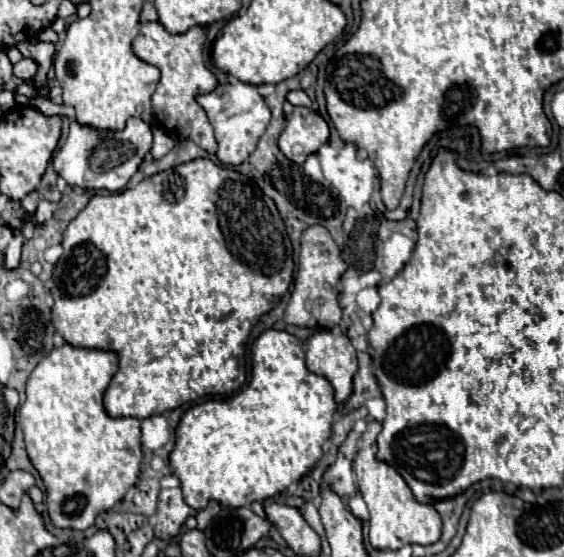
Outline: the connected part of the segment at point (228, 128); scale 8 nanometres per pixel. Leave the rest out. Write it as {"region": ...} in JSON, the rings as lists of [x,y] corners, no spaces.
{"region":[[[226,83],[218,85],[212,93],[200,95],[198,103],[204,107],[212,127],[214,127],[214,137],[218,143],[216,157],[224,165],[240,165],[244,163],[250,153],[256,149],[256,143],[260,135],[266,131],[270,123],[270,111],[260,93],[256,91],[254,85],[248,83]]]}

